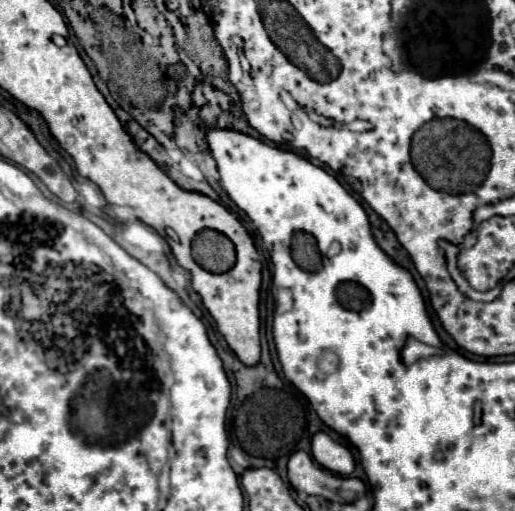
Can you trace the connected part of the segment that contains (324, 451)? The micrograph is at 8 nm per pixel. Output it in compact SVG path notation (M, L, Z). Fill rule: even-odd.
M323 431L313 437L311 453L319 465L336 475L350 476L355 470L355 460L350 449Z

